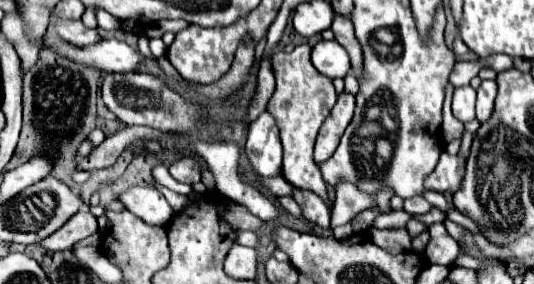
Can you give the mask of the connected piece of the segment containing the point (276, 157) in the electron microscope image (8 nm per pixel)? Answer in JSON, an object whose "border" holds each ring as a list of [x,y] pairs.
{"border":[[[263,111],[253,123],[249,123],[249,137],[245,153],[261,177],[281,175],[283,147],[279,139],[279,127],[269,111]]]}

